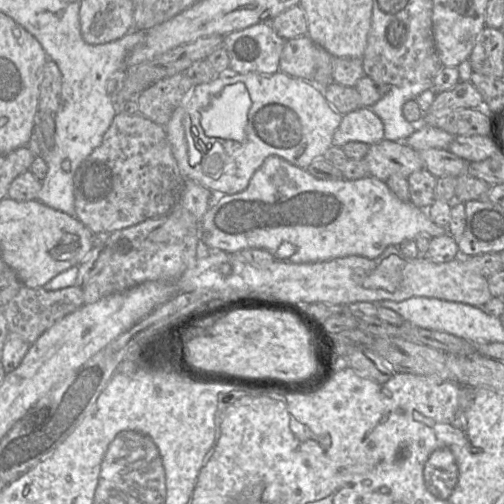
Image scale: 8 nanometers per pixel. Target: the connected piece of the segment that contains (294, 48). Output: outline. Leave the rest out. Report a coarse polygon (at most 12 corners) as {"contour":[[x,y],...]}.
{"contour":[[286,40],[279,71],[313,82],[315,44]]}

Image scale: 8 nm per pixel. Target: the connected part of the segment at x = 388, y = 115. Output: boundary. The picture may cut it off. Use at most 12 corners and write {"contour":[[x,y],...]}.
{"contour":[[433,79],[393,86],[372,107],[384,139],[405,140],[418,125],[403,105],[433,89]]}

